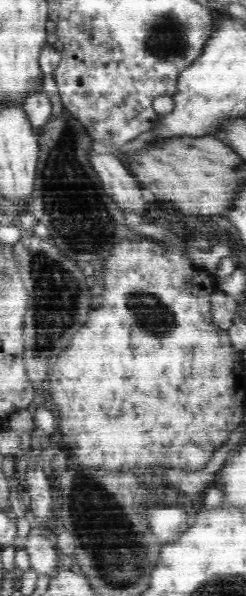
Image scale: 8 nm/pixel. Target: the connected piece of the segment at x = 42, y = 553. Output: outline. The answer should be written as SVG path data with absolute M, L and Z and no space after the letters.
M36 529L29 532L26 550L31 562L31 568L38 574L48 574L51 578L58 576L61 567L58 563L58 554L50 546L50 541L42 537Z

